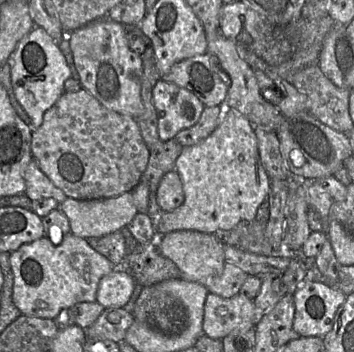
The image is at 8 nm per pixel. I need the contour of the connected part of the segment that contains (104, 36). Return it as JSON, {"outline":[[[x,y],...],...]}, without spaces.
{"outline":[[[102,18],[67,33],[67,36],[70,41],[74,64],[79,74],[81,88],[86,89],[107,109],[137,119],[144,108],[141,98],[143,64],[141,56],[133,52],[128,46],[125,26],[112,19]]]}

